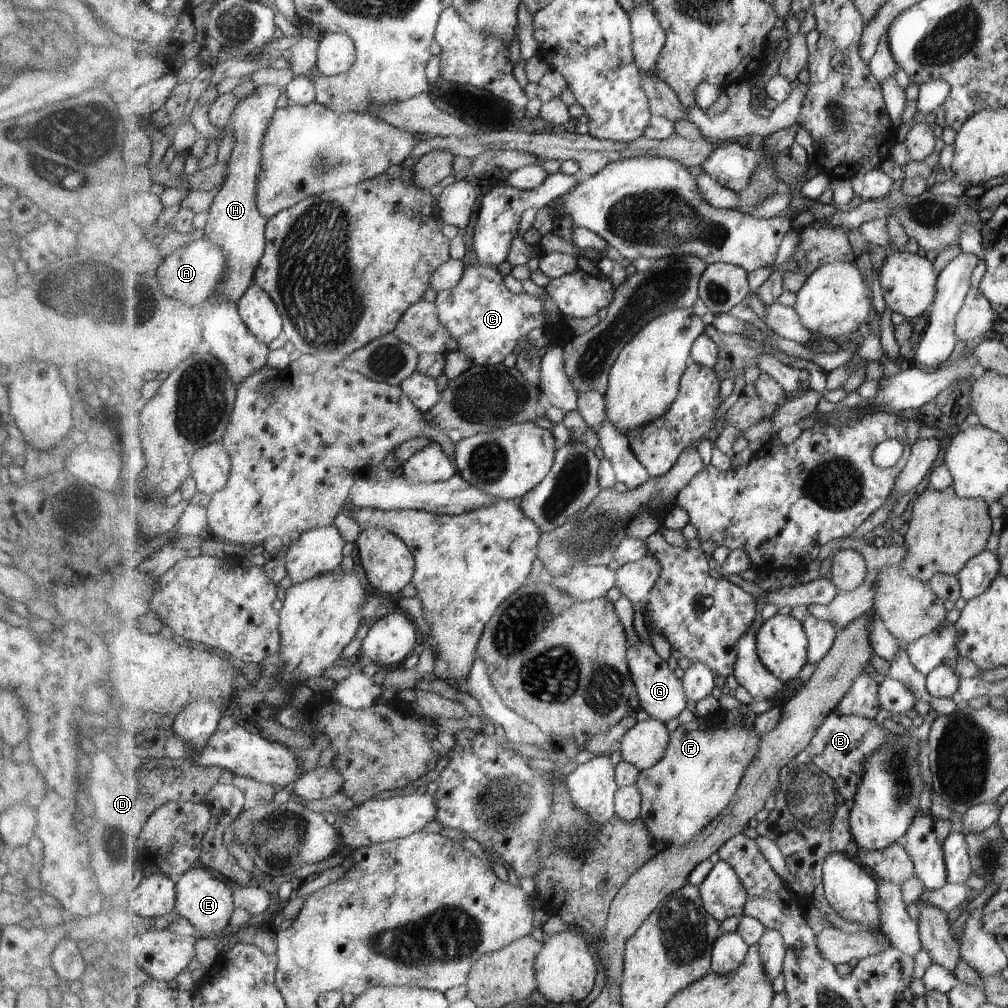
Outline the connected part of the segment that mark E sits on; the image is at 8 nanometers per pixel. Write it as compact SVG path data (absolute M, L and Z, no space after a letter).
M199 864L187 871L179 882L176 882L178 898L176 910L179 916L186 918L195 928L197 935L211 936L229 928L229 918L233 916L233 890L223 880L213 876L211 870Z

